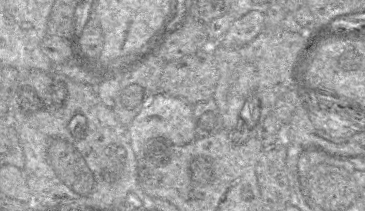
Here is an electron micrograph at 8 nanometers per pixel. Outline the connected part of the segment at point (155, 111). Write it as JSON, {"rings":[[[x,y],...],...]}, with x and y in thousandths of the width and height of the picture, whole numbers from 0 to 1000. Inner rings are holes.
{"rings":[[[438,431],[427,441],[348,602],[356,682],[375,754],[397,744],[397,692],[419,659],[449,659],[463,687],[485,692],[501,692],[534,664],[540,649],[526,507],[529,498],[499,469],[463,455]]]}

